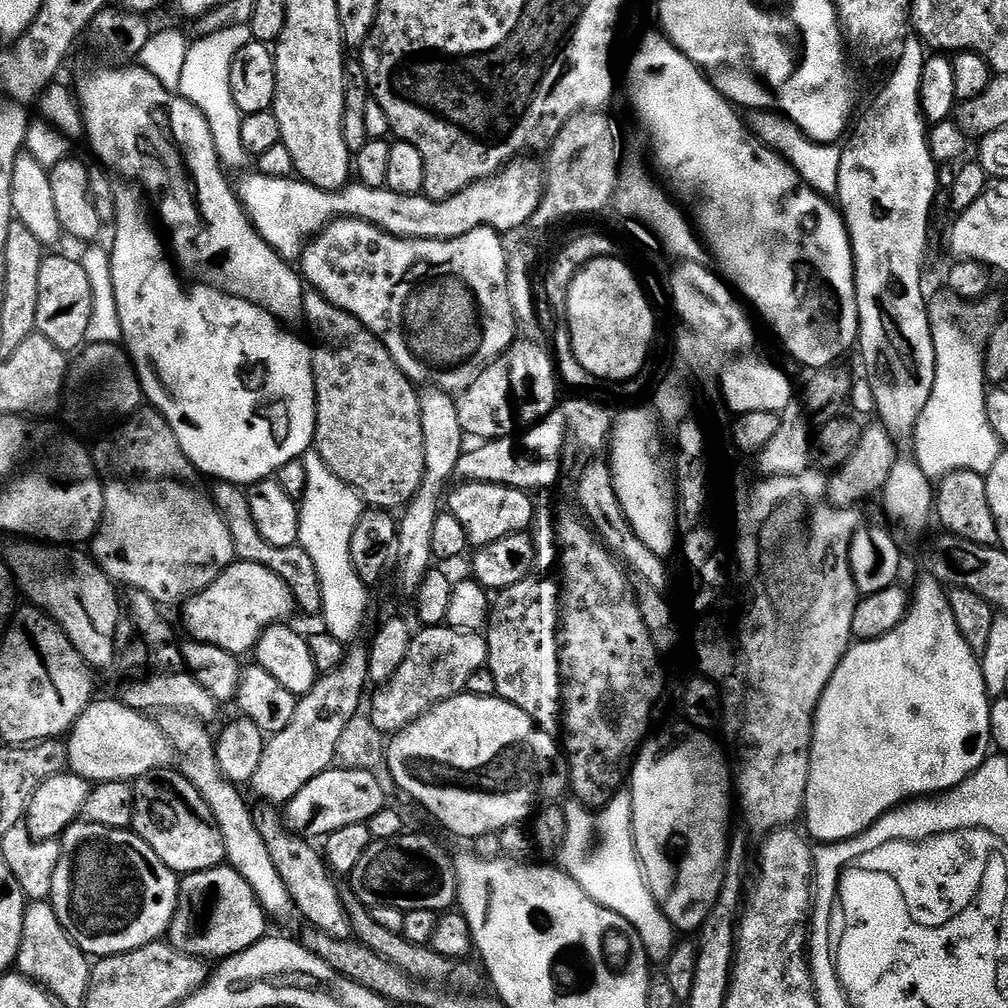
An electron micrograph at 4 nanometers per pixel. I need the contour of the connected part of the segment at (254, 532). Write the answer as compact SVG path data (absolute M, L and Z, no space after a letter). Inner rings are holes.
M230 487L226 488L224 500L226 500L228 512L230 512L230 520L224 521L230 530L230 538L234 542L234 550L237 557L266 566L271 572L278 574L278 578L282 578L282 582L292 591L295 607L299 611L301 608L304 612L319 613L322 608L320 583L314 570L314 564L310 562L310 556L306 554L306 550L296 544L291 544L290 546L270 546L270 542L266 542L262 538L262 534L258 534L258 530L250 518L247 497L239 487L236 487L235 490L230 490Z

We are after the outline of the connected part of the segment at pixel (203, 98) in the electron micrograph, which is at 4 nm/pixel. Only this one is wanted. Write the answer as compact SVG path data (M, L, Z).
M246 22L216 30L197 41L194 40L186 52L176 89L184 100L191 102L203 114L211 137L214 138L216 155L220 158L221 165L229 171L232 169L240 172L250 164L248 149L241 142L243 115L230 94L229 66L234 54L251 40L252 31Z

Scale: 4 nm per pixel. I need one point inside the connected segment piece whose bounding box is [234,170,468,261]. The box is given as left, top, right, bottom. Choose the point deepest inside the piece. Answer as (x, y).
(285, 211)

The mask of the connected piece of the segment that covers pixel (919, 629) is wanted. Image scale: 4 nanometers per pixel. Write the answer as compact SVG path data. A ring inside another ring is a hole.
M931 574L916 584L916 593L910 596L908 615L892 632L879 636L877 640L862 640L853 643L840 660L840 665L829 678L820 701L816 704L816 711L812 721L812 738L808 750L808 781L804 791L803 823L808 823L807 835L813 841L839 842L851 840L859 836L864 829L869 828L875 820L879 820L885 812L905 803L909 798L924 798L929 794L939 794L963 784L986 759L983 744L990 740L990 693L984 687L984 675L980 670L977 653L972 651L966 638L958 630L958 622L954 622L954 614L950 610L948 592L945 585Z

